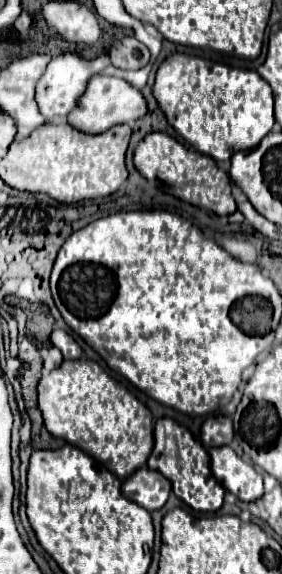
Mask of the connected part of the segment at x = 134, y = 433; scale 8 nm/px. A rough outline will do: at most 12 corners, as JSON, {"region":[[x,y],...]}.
{"region":[[97,362],[39,382],[45,428],[119,480],[147,464],[151,412]]}

